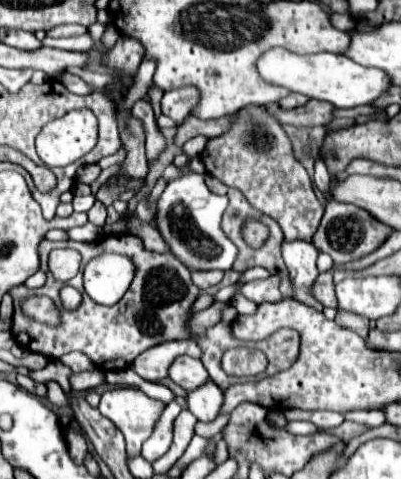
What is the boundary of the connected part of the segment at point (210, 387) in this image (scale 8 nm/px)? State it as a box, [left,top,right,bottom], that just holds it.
[187,381,223,423]

